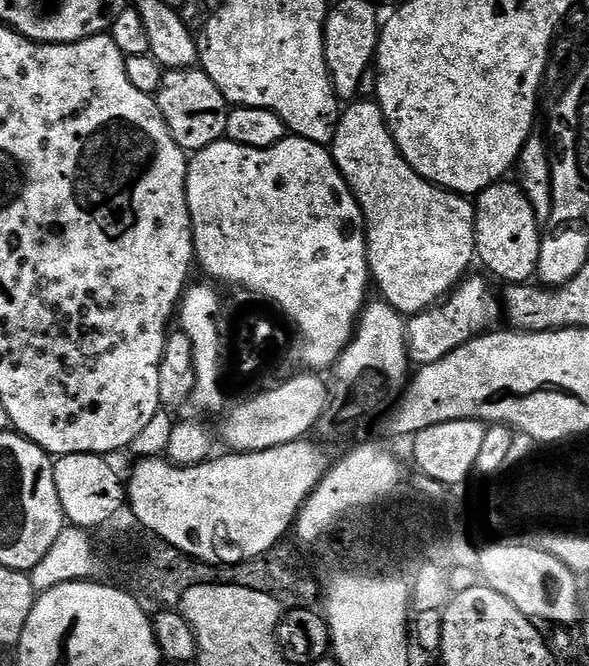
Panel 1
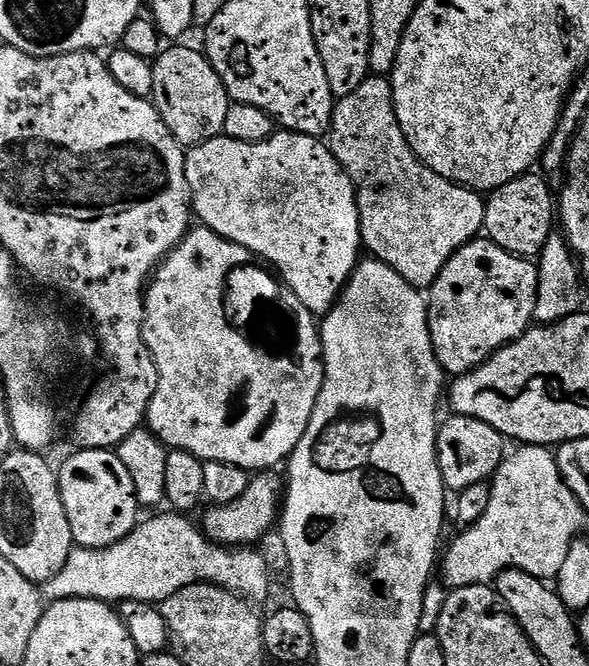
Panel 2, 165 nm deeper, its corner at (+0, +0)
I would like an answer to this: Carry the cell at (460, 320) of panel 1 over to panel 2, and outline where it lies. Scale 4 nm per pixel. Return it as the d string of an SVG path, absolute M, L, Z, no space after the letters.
M487 238L472 240L465 248L459 248L446 262L442 274L432 287L427 289L428 329L432 339L432 349L440 367L449 377L464 376L484 364L500 348L513 344L527 332L536 315L536 295L538 294L539 267L531 259L511 256Z

